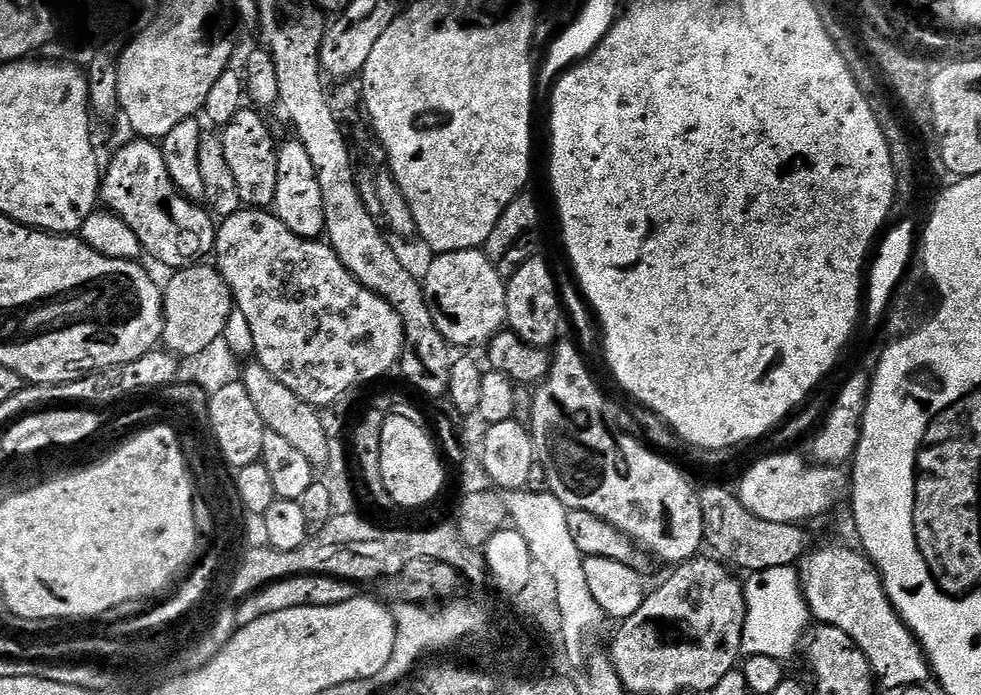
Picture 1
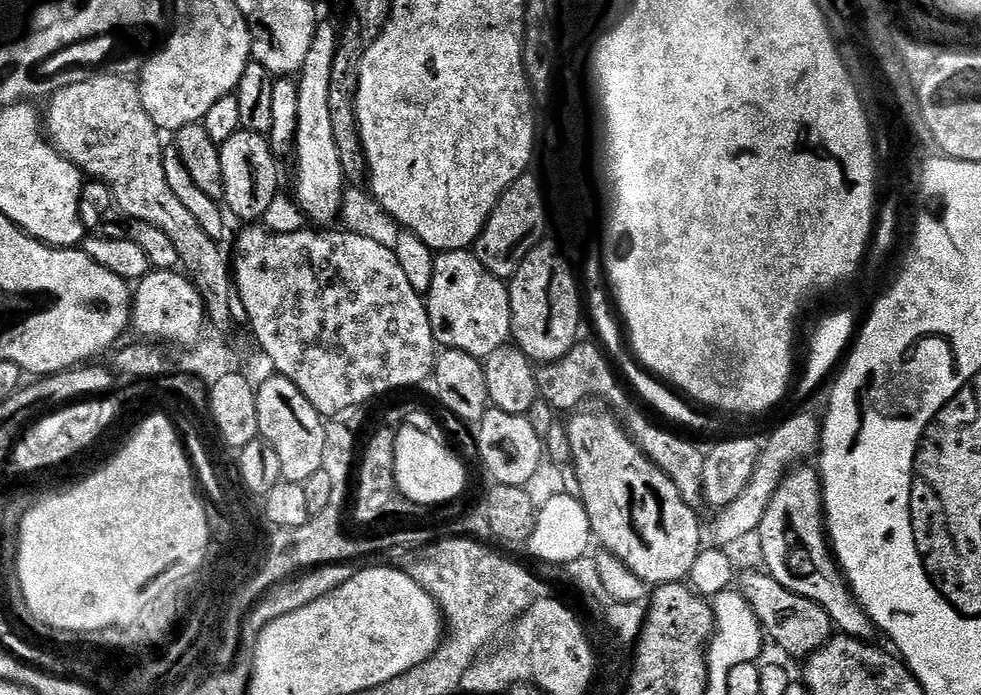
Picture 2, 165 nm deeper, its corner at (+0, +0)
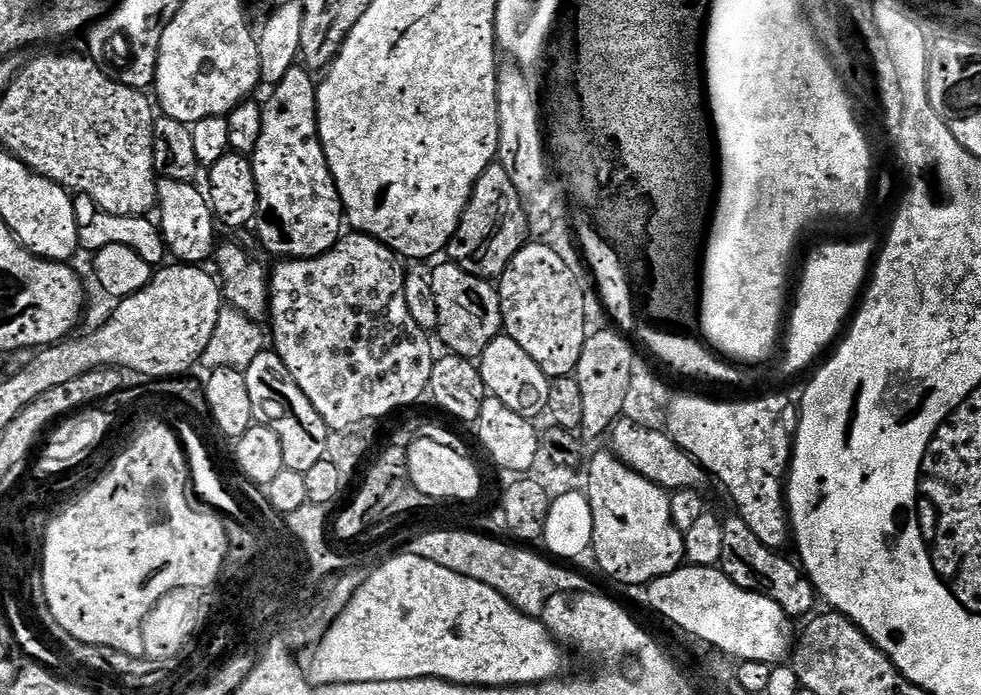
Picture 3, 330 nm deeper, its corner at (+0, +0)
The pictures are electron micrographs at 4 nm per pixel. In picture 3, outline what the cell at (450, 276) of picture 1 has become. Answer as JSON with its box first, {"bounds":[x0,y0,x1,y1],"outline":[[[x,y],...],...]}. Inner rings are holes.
{"bounds":[430,262,504,358],"outline":[[[443,262],[430,273],[438,308],[437,329],[440,340],[454,356],[479,358],[504,327],[499,291],[489,281],[478,278],[456,264]]]}

